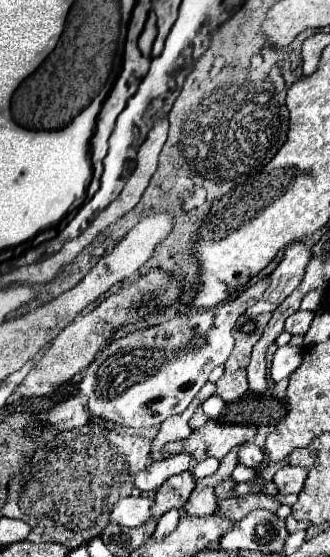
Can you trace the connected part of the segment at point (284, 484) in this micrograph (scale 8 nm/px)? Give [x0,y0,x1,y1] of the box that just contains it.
[274,464,308,494]

